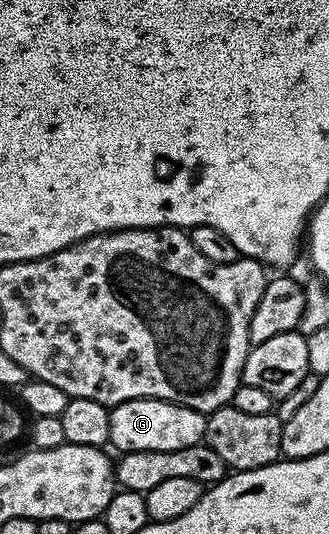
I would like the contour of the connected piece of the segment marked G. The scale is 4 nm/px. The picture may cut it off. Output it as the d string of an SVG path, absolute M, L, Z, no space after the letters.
M134 399L125 401L110 408L111 412L111 442L116 452L129 451L168 451L169 449L185 449L189 445L204 442L203 434L207 428L207 415L202 411L194 411L182 407L180 403L166 403L163 399Z

